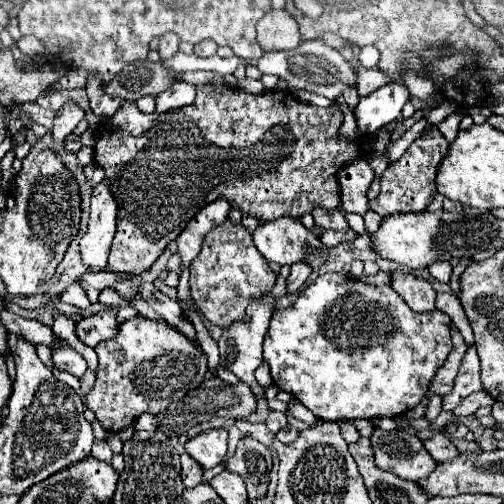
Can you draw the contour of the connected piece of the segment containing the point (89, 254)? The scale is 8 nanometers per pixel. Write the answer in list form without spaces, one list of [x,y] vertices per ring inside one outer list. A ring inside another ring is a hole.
[[[97,184],[91,196],[87,232],[79,244],[81,260],[91,272],[103,272],[107,266],[107,256],[115,234],[115,214],[117,206],[113,202],[109,188],[105,184]]]

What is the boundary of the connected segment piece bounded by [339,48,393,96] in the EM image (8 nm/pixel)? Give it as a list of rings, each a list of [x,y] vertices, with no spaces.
[[[339,48],[339,52],[345,56],[345,60],[349,60],[349,64],[353,64],[355,72],[357,72],[357,90],[361,96],[377,90],[379,86],[385,86],[389,82],[393,82],[387,74],[383,74],[377,66],[373,68],[365,68],[357,56],[357,52],[349,50],[349,48]]]

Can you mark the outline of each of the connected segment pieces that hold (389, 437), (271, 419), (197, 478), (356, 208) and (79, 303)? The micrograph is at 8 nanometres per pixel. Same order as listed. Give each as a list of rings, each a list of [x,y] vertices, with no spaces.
[[[375,428],[375,434],[371,438],[373,452],[375,452],[375,464],[381,470],[389,470],[405,480],[421,480],[437,468],[437,462],[425,452],[423,442],[405,430],[379,430]]]
[[[269,410],[269,416],[267,416],[265,424],[267,424],[267,428],[269,428],[273,434],[277,434],[281,428],[285,428],[285,426],[287,426],[287,416],[285,416],[283,412]]]
[[[181,454],[181,478],[185,488],[195,488],[201,482],[201,476],[203,468],[189,454]]]
[[[363,156],[343,164],[337,172],[337,184],[341,190],[341,210],[365,214],[369,210],[367,190],[373,182],[373,170]]]
[[[75,288],[75,290],[65,290],[65,292],[61,294],[61,302],[73,304],[73,306],[77,306],[77,308],[87,308],[87,306],[91,304],[89,298],[85,296],[85,292],[79,290],[79,288]]]

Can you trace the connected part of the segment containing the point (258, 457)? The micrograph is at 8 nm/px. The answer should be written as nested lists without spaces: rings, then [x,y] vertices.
[[[243,436],[237,444],[235,454],[227,462],[227,470],[243,478],[249,498],[261,498],[267,492],[269,470],[271,470],[271,452],[267,446],[257,442],[251,436]]]

